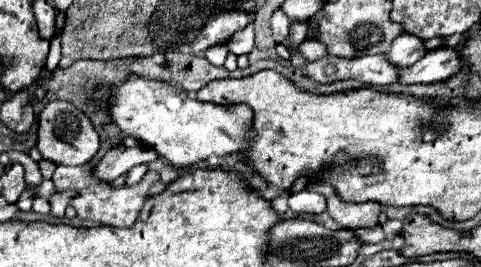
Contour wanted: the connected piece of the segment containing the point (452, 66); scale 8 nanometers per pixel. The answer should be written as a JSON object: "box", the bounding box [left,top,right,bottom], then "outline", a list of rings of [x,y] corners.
{"box":[399,48,461,84],"outline":[[[437,48],[427,52],[409,68],[399,70],[399,84],[433,84],[461,72],[459,52],[453,48]]]}

